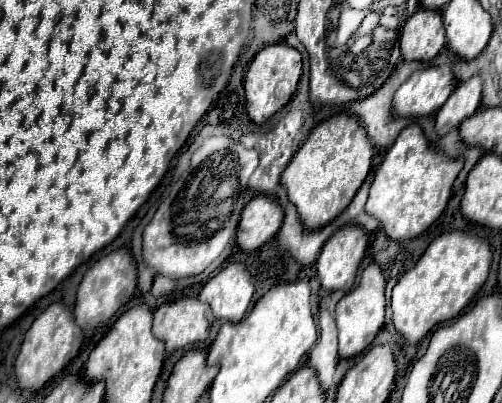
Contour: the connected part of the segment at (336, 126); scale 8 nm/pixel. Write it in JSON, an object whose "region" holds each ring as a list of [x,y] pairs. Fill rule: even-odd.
{"region":[[[337,113],[309,133],[307,141],[299,147],[281,175],[281,181],[289,193],[289,201],[297,207],[301,221],[309,229],[327,225],[331,217],[337,217],[349,205],[351,197],[371,169],[371,157],[371,139],[355,115]]]}

